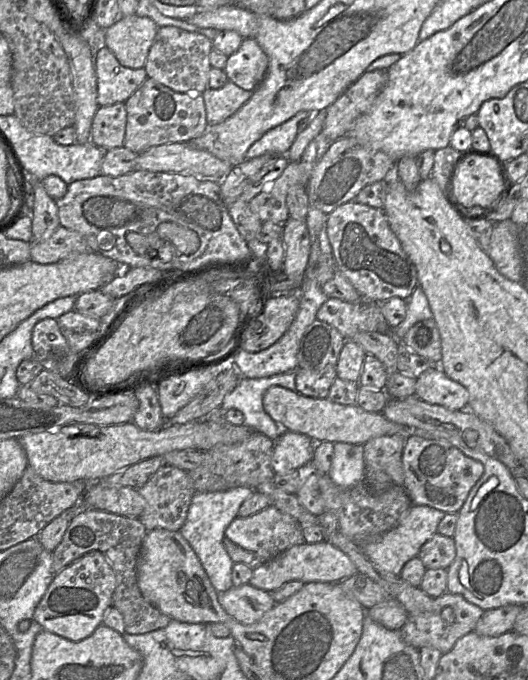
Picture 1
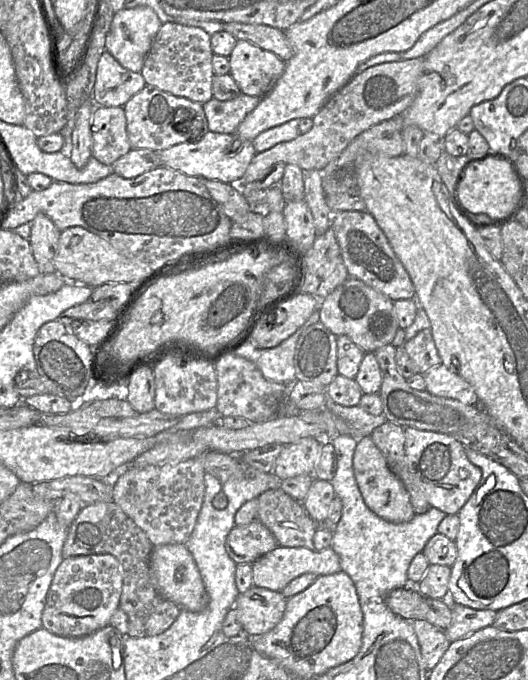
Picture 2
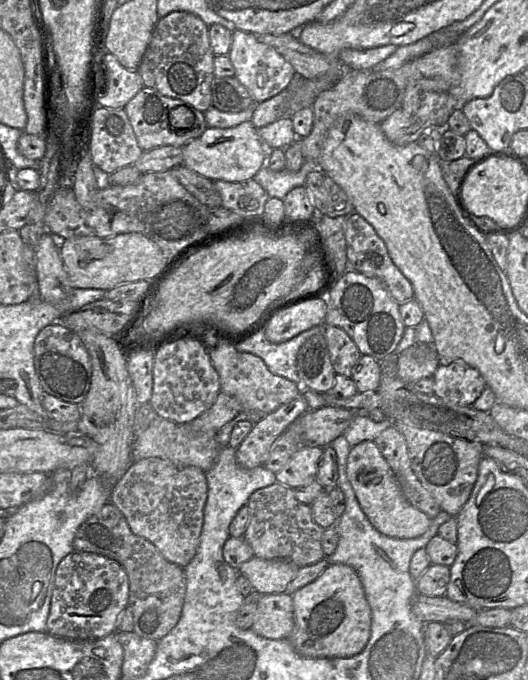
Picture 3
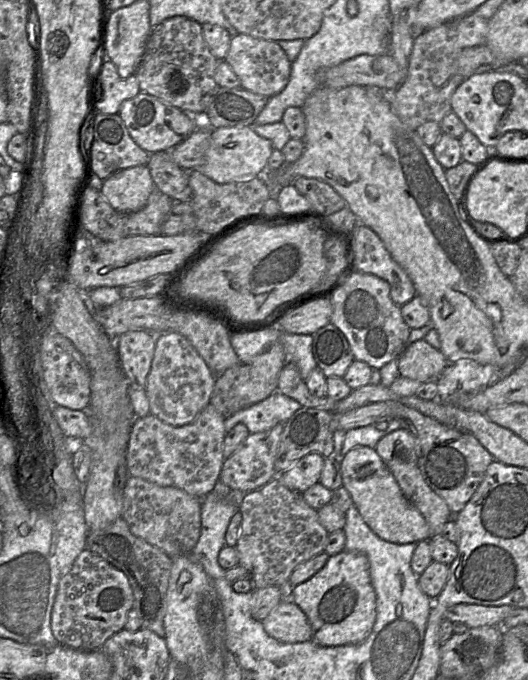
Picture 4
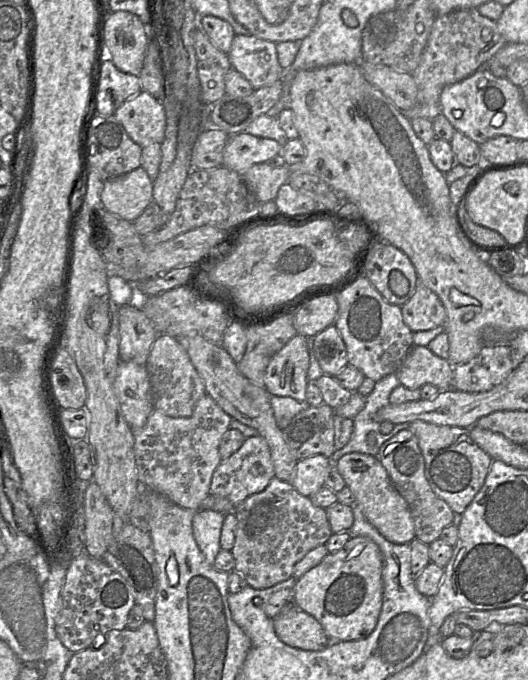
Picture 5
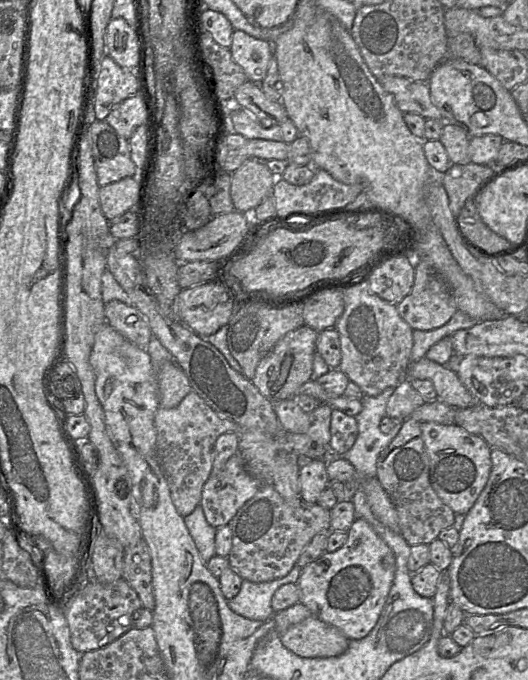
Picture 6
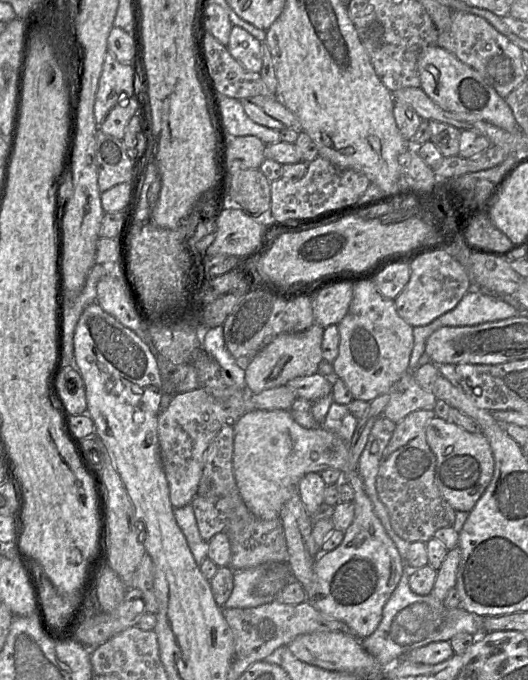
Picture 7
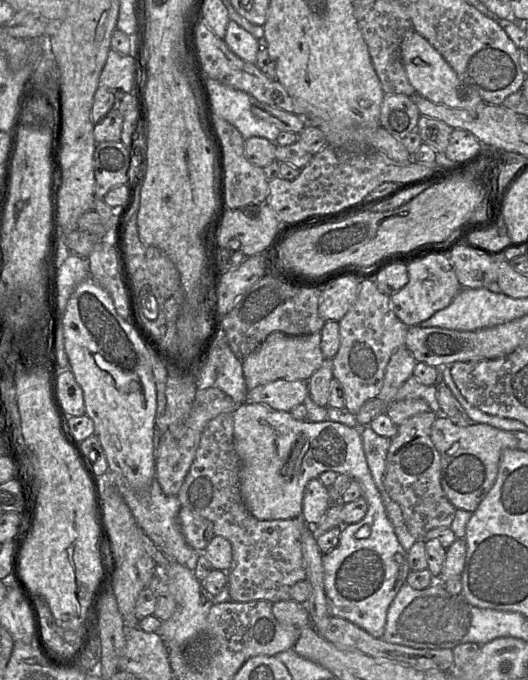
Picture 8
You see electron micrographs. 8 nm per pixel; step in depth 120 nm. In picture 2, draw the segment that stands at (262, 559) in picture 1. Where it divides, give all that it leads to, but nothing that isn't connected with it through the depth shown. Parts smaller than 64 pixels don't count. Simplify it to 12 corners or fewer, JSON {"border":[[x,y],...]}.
{"border":[[259,520],[234,526],[225,542],[237,564],[253,564],[278,547]]}

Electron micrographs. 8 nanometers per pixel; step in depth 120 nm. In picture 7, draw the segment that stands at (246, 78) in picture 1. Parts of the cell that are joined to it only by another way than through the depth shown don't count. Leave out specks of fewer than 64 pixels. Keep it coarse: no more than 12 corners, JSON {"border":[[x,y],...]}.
{"border":[[239,26],[227,49],[246,70],[260,73],[262,43]]}

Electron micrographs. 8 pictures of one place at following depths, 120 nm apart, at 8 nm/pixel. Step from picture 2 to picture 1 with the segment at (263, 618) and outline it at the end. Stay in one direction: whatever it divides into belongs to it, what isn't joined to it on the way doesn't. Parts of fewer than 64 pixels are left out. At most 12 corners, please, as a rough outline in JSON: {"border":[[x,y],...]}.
{"border":[[249,583],[218,593],[218,602],[243,624],[257,622],[276,604]]}

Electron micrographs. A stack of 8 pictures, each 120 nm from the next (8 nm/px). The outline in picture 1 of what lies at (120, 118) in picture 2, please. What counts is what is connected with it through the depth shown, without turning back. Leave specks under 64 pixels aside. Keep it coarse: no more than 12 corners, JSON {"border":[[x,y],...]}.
{"border":[[124,103],[99,106],[90,141],[103,151],[124,147]]}

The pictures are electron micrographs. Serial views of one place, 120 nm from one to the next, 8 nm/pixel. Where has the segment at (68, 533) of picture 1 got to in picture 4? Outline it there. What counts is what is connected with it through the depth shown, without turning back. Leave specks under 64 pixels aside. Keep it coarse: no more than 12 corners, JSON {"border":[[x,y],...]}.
{"border":[[122,517],[86,549],[127,576],[142,628],[164,638],[172,558]]}

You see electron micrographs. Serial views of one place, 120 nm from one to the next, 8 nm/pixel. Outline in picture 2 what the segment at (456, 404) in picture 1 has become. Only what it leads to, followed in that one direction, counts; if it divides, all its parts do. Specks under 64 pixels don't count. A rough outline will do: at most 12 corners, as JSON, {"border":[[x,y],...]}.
{"border":[[444,365],[423,374],[426,390],[477,405],[473,387]]}

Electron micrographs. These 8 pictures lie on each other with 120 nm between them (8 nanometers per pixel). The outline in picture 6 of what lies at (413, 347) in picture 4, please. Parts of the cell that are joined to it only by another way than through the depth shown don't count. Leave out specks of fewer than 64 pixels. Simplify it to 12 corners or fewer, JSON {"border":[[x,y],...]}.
{"border":[[426,357],[406,379],[432,381],[437,399],[456,409],[480,404],[456,372]]}

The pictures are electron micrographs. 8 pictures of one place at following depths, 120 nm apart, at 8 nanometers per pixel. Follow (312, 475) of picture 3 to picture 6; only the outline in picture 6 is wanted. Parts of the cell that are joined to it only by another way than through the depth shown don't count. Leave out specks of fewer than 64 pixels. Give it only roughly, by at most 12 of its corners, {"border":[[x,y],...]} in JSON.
{"border":[[325,459],[304,461],[301,499],[316,504],[328,487]]}

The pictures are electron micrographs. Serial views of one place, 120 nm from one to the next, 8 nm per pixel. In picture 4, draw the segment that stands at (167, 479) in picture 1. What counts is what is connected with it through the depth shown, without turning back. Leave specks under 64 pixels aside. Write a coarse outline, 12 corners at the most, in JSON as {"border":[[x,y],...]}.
{"border":[[129,476],[122,518],[170,557],[199,540],[201,499]]}

